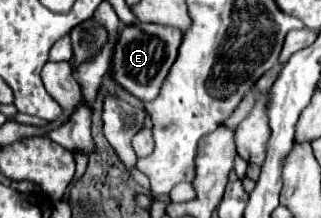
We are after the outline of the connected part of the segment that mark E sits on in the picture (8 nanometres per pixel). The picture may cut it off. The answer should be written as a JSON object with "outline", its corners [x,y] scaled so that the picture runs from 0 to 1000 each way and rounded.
{"outline":[[[424,106],[386,124],[374,188],[355,234],[355,362],[442,463],[474,463],[505,399],[536,289],[548,280],[555,216],[567,197],[567,142],[486,115],[486,106]]]}

